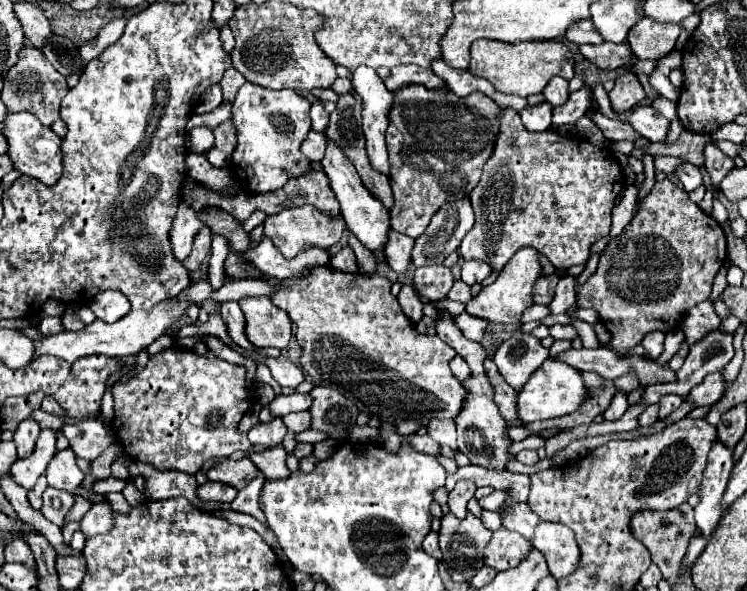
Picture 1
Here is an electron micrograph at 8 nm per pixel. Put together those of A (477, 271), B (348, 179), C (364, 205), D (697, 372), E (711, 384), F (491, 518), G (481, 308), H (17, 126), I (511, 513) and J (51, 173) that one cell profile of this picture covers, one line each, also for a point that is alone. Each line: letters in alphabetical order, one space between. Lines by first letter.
A
B C
D
E
F
G
H J
I

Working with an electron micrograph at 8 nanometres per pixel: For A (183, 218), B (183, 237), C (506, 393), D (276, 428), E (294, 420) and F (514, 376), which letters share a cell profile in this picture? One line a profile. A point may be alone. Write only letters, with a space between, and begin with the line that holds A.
A B
C
D
E
F

